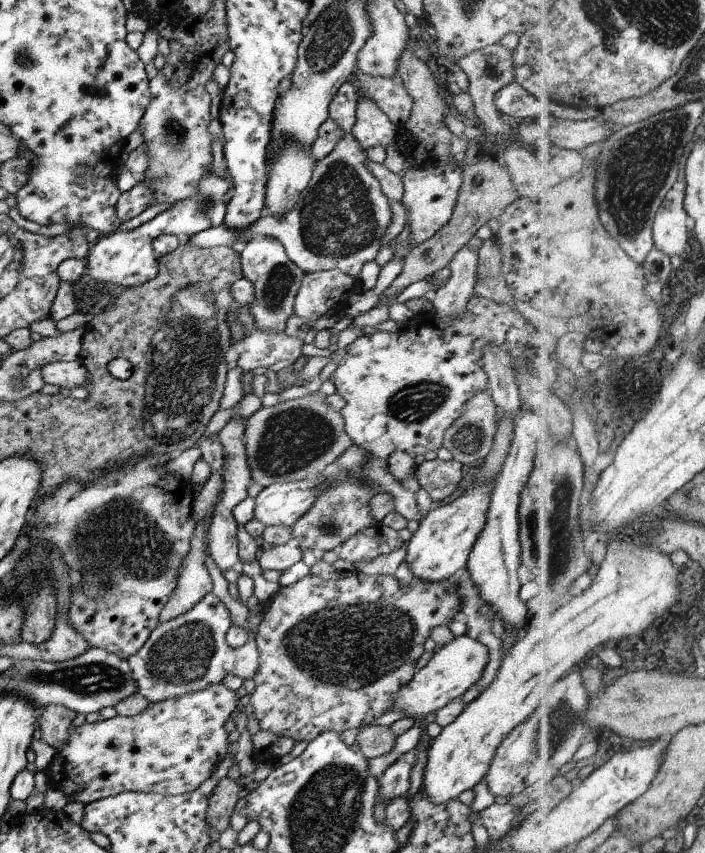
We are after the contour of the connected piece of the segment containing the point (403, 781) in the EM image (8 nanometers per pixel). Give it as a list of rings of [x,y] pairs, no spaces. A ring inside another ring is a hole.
[[[412,749],[397,756],[397,760],[381,774],[381,778],[377,780],[379,786],[377,796],[381,798],[381,802],[387,804],[397,796],[406,796],[405,793],[409,788],[409,773],[415,762],[415,751]]]

